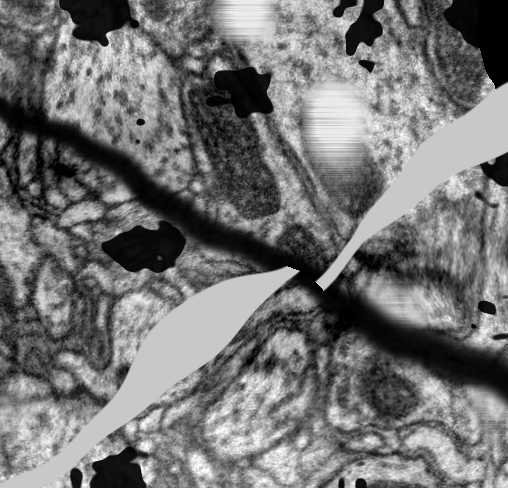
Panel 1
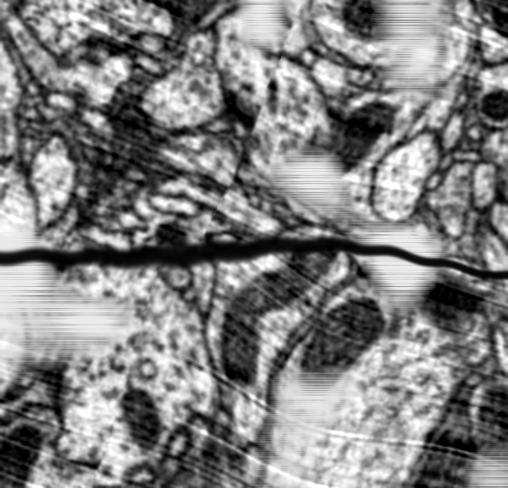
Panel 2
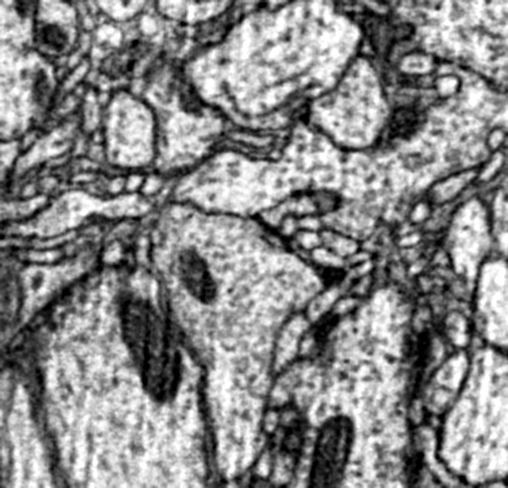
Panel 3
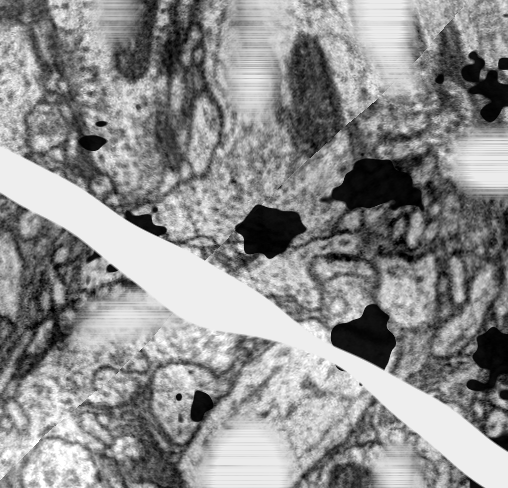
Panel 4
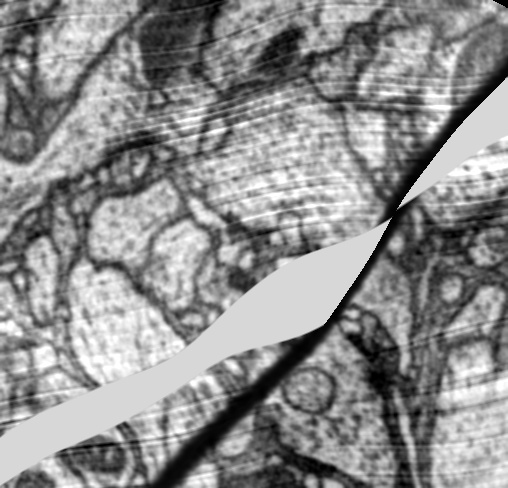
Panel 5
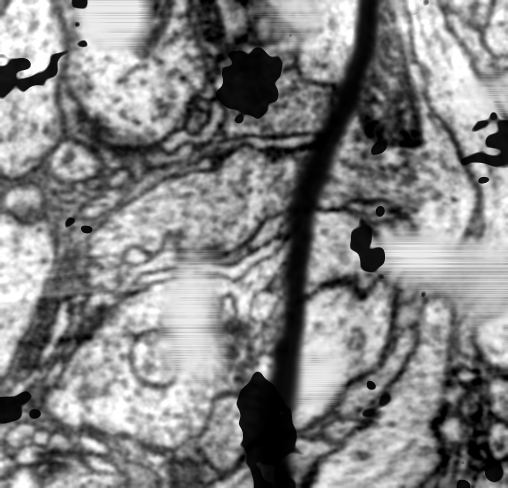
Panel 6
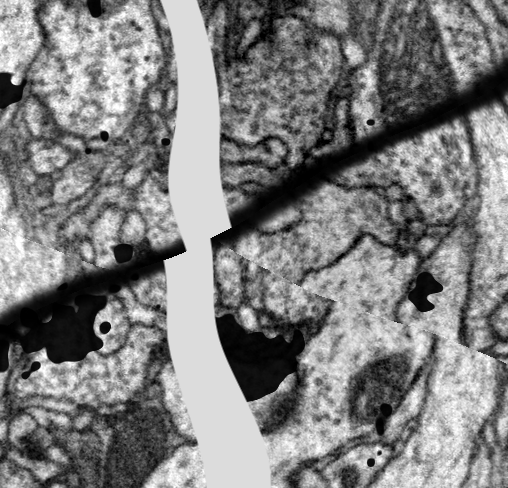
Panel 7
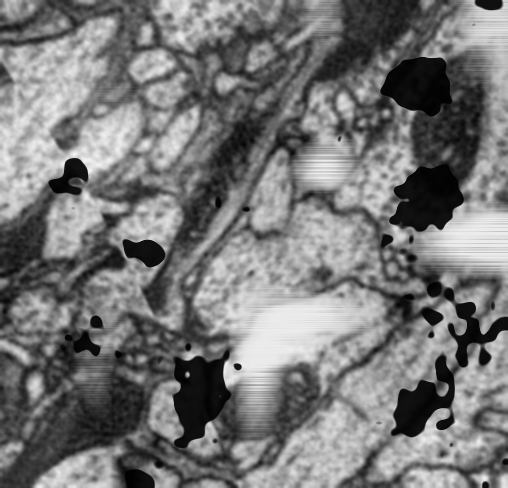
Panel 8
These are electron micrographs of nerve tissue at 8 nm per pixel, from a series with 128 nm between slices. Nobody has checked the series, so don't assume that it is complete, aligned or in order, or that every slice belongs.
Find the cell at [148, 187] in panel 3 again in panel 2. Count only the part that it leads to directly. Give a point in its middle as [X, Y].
[303, 213]

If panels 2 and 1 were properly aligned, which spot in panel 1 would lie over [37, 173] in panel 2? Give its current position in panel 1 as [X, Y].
[31, 276]

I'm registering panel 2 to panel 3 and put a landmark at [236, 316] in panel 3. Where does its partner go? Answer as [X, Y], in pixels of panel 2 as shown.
[250, 302]

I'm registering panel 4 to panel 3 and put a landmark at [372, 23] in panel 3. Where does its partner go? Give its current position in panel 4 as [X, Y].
[180, 483]

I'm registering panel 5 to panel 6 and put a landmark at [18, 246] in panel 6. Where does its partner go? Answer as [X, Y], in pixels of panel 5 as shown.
[480, 345]

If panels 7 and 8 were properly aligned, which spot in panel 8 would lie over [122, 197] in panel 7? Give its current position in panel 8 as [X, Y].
[193, 125]

